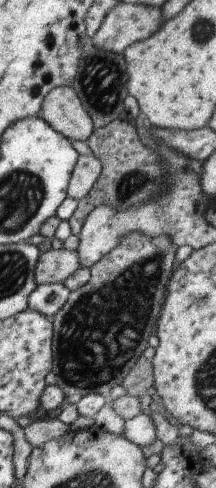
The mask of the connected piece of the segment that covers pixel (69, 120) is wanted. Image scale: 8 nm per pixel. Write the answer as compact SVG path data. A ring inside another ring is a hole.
M68 86L53 88L43 96L38 117L67 140L85 141L91 136L92 121L79 102L77 94Z

